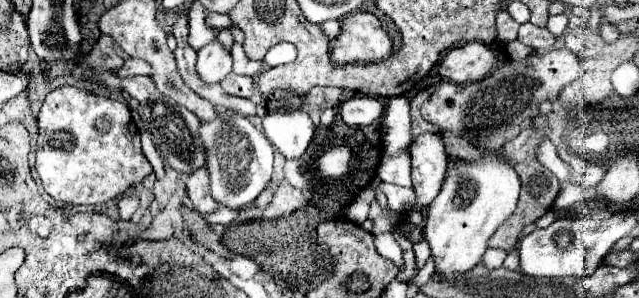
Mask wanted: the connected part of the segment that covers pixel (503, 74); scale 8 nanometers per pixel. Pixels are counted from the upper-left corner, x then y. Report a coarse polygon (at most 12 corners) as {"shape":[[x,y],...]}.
{"shape":[[570,50],[492,76],[436,84],[422,106],[450,160],[476,160],[484,130],[528,124],[582,74]]}

